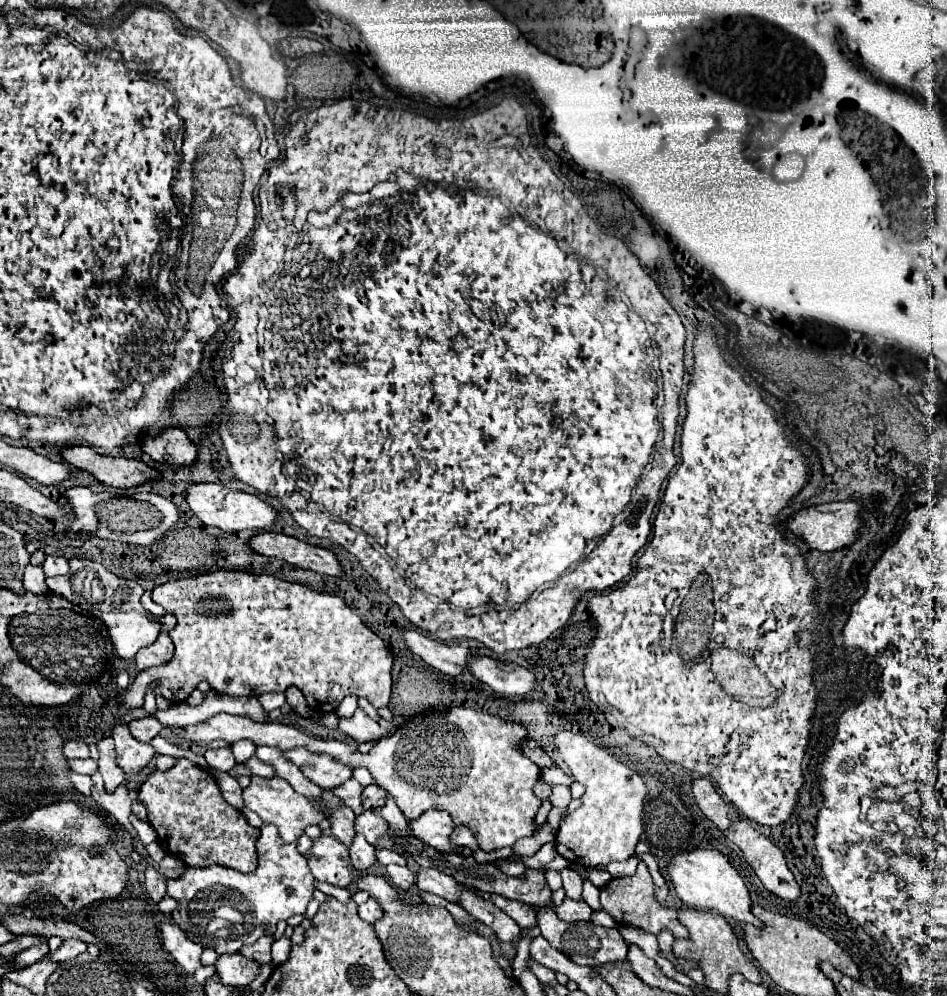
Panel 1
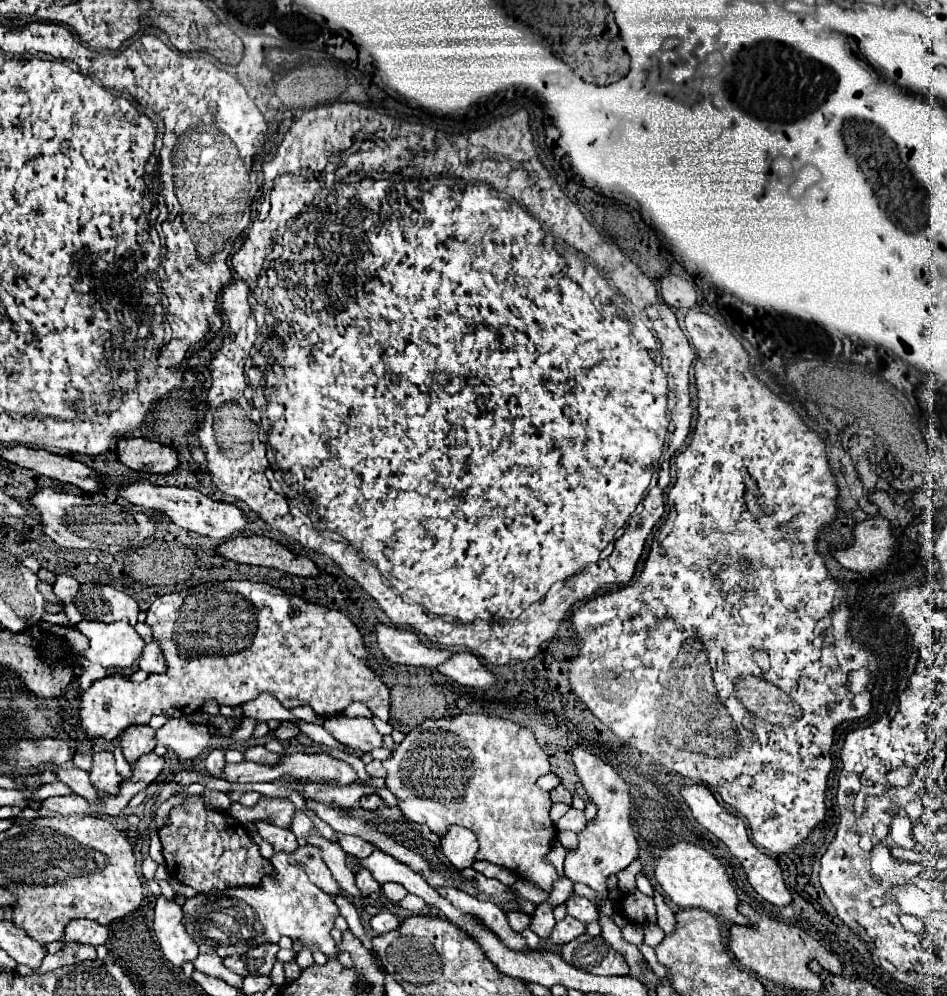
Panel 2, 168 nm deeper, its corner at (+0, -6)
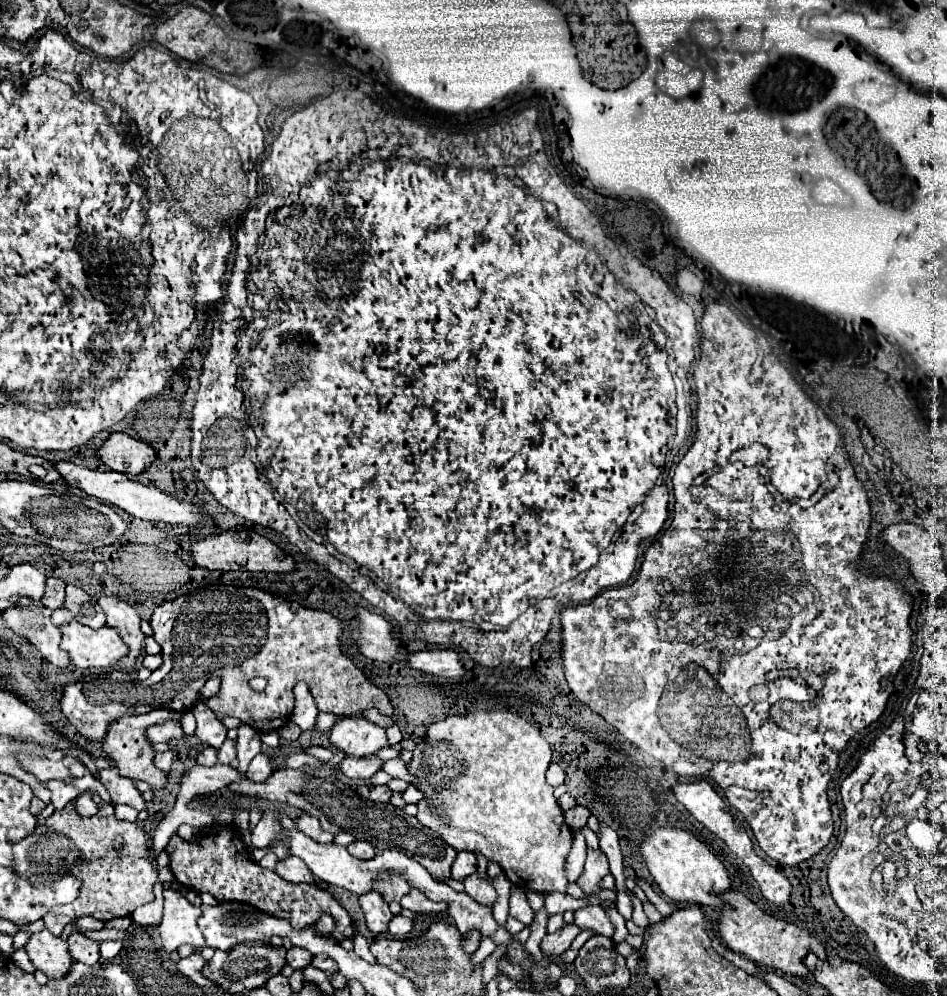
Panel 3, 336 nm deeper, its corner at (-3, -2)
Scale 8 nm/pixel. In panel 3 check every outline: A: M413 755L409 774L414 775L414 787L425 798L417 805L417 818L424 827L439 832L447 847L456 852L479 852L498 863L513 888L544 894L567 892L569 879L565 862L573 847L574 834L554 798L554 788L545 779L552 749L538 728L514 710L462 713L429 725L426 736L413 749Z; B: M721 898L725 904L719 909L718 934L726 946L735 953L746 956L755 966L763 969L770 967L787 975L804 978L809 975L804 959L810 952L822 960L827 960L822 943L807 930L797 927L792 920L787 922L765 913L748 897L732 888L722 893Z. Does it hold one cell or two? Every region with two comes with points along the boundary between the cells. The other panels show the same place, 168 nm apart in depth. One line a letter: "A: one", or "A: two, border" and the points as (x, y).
A: one
B: one

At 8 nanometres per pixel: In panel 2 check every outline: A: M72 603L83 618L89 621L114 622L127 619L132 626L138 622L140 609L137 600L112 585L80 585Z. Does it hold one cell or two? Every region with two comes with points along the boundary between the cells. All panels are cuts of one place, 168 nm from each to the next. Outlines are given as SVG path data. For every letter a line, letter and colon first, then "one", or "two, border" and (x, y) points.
A: one

